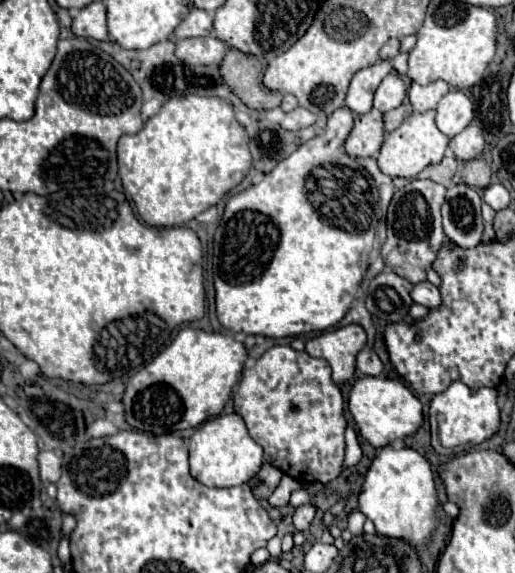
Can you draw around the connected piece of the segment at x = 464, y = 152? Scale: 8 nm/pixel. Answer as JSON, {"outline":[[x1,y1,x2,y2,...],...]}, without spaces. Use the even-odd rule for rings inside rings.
{"outline":[[469,125,465,127,465,131,461,131,459,135,455,135,449,143,449,147,453,149,455,157,459,161,467,161,467,159,475,159,483,153,485,149,485,137,483,131,477,125]]}

